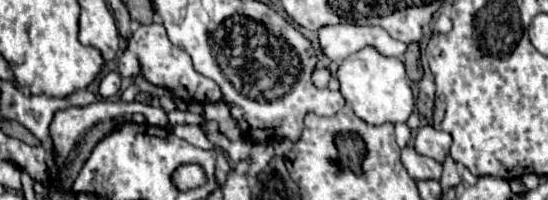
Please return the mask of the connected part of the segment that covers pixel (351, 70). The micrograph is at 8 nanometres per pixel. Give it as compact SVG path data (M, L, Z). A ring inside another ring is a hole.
M366 46L344 58L336 70L336 78L340 82L340 94L344 96L346 104L352 106L354 112L368 124L406 122L414 110L414 94L404 64L398 58L380 54L372 46Z

